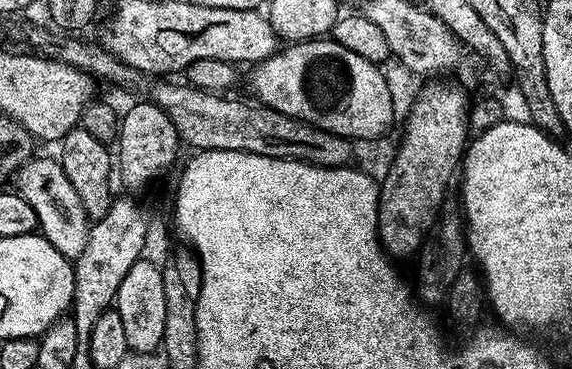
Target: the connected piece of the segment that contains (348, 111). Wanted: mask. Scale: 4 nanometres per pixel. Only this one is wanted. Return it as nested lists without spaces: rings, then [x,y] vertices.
[[[322,36],[311,38],[308,42],[286,45],[280,52],[256,63],[252,70],[253,86],[257,89],[256,101],[260,105],[269,106],[275,112],[305,122],[308,126],[338,134],[340,138],[358,140],[357,138],[377,138],[388,132],[389,125],[394,125],[392,98],[387,90],[384,73],[377,64],[357,56],[332,37]]]

